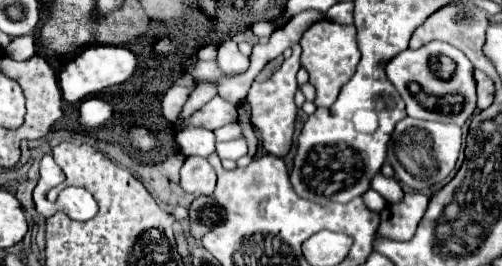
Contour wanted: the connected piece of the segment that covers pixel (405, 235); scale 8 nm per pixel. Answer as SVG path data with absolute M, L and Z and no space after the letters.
M405 192L405 198L393 206L385 206L379 216L381 216L381 224L377 234L397 240L397 242L405 242L411 240L417 224L421 220L421 216L425 214L429 198L423 192Z

